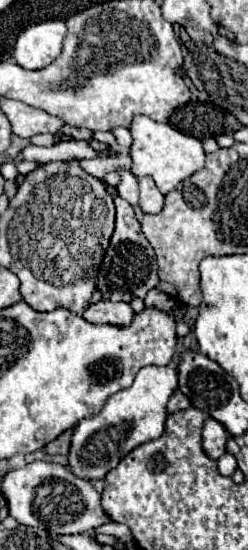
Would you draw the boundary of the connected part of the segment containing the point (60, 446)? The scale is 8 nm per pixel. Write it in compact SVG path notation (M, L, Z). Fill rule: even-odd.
M68 429L68 431L64 431L58 439L54 439L52 443L48 443L46 447L44 447L44 451L46 453L50 453L50 455L68 455L70 453L70 435L72 435L74 431L72 429Z

